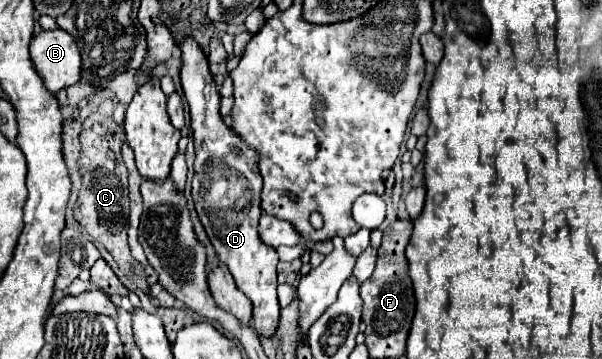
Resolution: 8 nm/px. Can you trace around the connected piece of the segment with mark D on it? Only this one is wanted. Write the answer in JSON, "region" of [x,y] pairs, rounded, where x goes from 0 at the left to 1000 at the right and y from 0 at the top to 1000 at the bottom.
{"region":[[[307,100],[297,123],[301,139],[301,240],[304,240],[304,262],[314,284],[317,301],[317,362],[321,362],[321,396],[324,396],[324,490],[321,490],[321,563],[324,563],[324,585],[327,602],[334,613],[334,624],[341,630],[341,646],[350,669],[350,680],[357,685],[360,719],[380,747],[380,758],[387,763],[394,797],[400,813],[407,813],[407,825],[420,841],[420,914],[437,930],[437,936],[453,936],[460,897],[463,897],[463,841],[460,841],[460,758],[457,741],[463,730],[457,691],[447,691],[444,680],[434,680],[434,657],[427,657],[427,624],[430,624],[430,602],[434,602],[434,485],[427,468],[430,435],[420,412],[414,412],[400,379],[390,379],[390,368],[384,357],[377,357],[370,345],[367,312],[364,312],[364,251],[357,240],[354,206],[347,195],[347,173],[344,156],[337,150],[334,128],[324,117],[321,100]]]}

